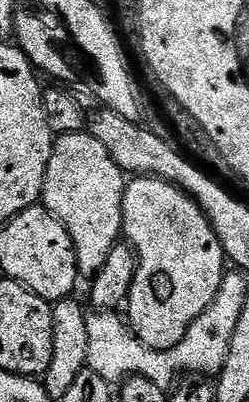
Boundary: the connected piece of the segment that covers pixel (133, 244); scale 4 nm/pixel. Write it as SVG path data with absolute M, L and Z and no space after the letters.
M135 177L128 182L123 194L122 238L135 251L135 258L139 260L125 304L130 329L140 342L153 350L172 349L185 337L193 321L205 313L206 307L221 289L225 272L221 241L207 220L207 214L183 188L154 177Z

